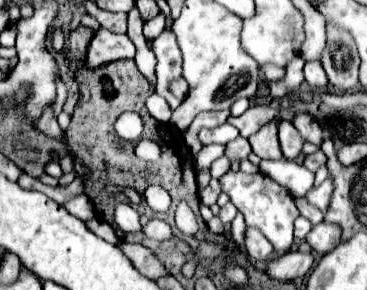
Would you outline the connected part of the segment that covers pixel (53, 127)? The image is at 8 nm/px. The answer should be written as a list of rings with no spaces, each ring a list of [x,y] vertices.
[[[51,106],[45,110],[45,114],[41,116],[41,120],[37,122],[37,128],[39,128],[39,130],[45,134],[45,136],[49,136],[49,138],[55,138],[55,140],[59,140],[59,138],[63,136],[63,130],[59,128],[57,120],[53,118]]]

